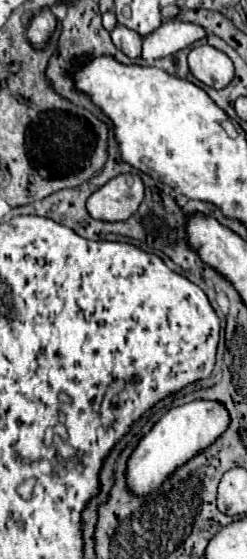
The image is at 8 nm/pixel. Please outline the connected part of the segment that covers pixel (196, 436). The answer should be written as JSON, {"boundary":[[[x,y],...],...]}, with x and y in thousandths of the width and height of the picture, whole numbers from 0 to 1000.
{"boundary":[[[777,716],[761,723],[688,730],[599,776],[567,784],[510,826],[510,869],[551,887],[599,887],[640,877],[713,837],[769,826],[785,816],[850,801],[931,762],[931,737],[874,716]]]}

